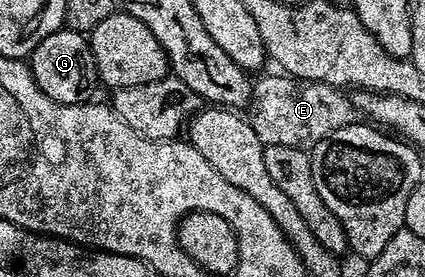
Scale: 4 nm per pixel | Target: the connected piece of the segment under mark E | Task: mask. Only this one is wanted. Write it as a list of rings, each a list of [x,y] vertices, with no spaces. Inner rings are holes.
[[[287,74],[276,75],[266,80],[265,92],[256,95],[249,113],[250,124],[265,145],[311,148],[335,130],[358,121],[357,109],[340,89]]]

